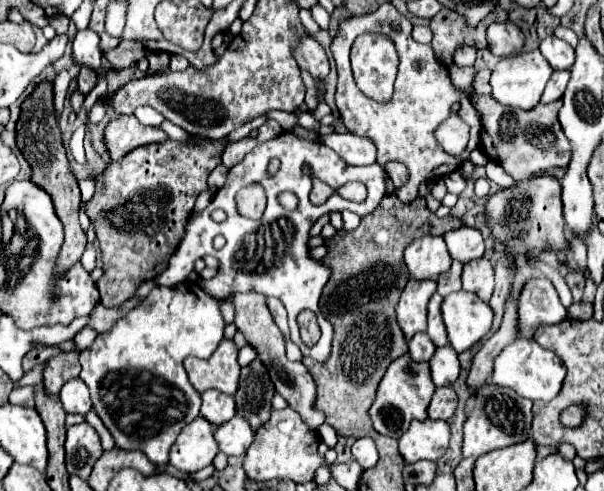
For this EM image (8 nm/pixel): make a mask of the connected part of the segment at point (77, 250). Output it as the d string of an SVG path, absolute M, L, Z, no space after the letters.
M42 82L22 104L22 114L18 118L16 124L16 142L20 152L24 154L24 158L28 160L28 164L32 166L32 180L44 188L56 208L56 216L60 218L60 222L64 224L64 244L62 250L58 254L56 260L56 278L64 276L66 268L72 268L84 248L86 248L86 236L80 228L78 222L78 210L80 210L80 188L76 178L70 174L68 170L68 160L66 160L66 150L64 144L60 140L60 130L58 130L58 122L56 122L56 112L52 106L52 84L50 82Z

